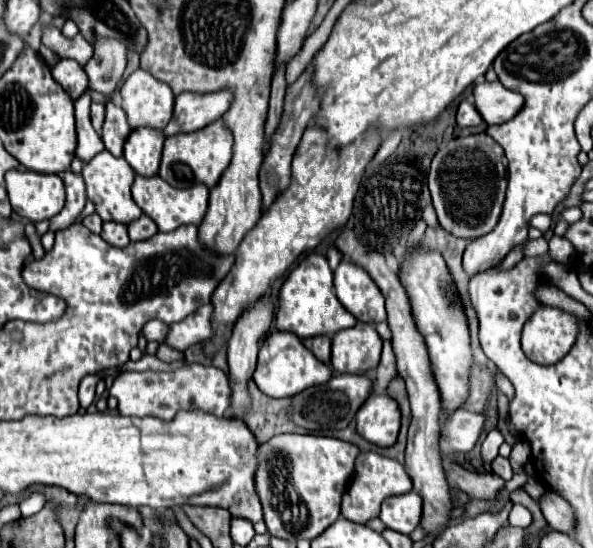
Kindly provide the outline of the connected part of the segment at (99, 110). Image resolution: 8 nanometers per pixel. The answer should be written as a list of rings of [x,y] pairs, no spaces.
[[[91,103],[91,123],[93,123],[97,133],[101,131],[103,117],[105,117],[105,105],[103,103]]]

